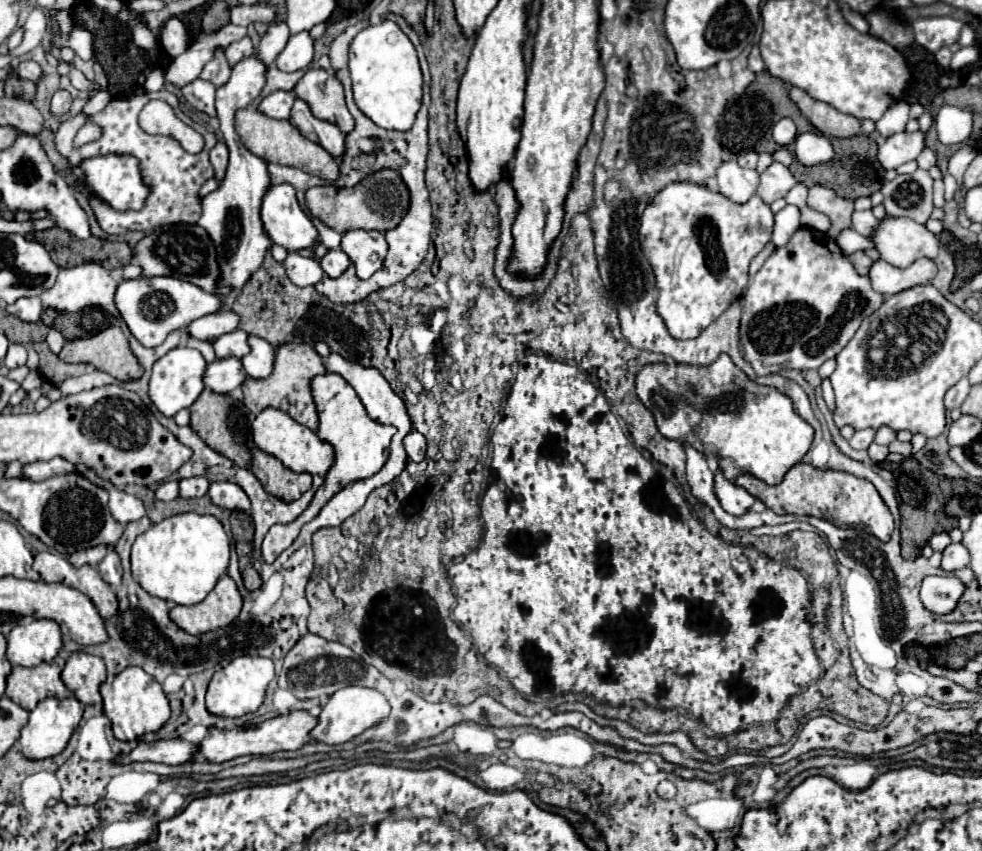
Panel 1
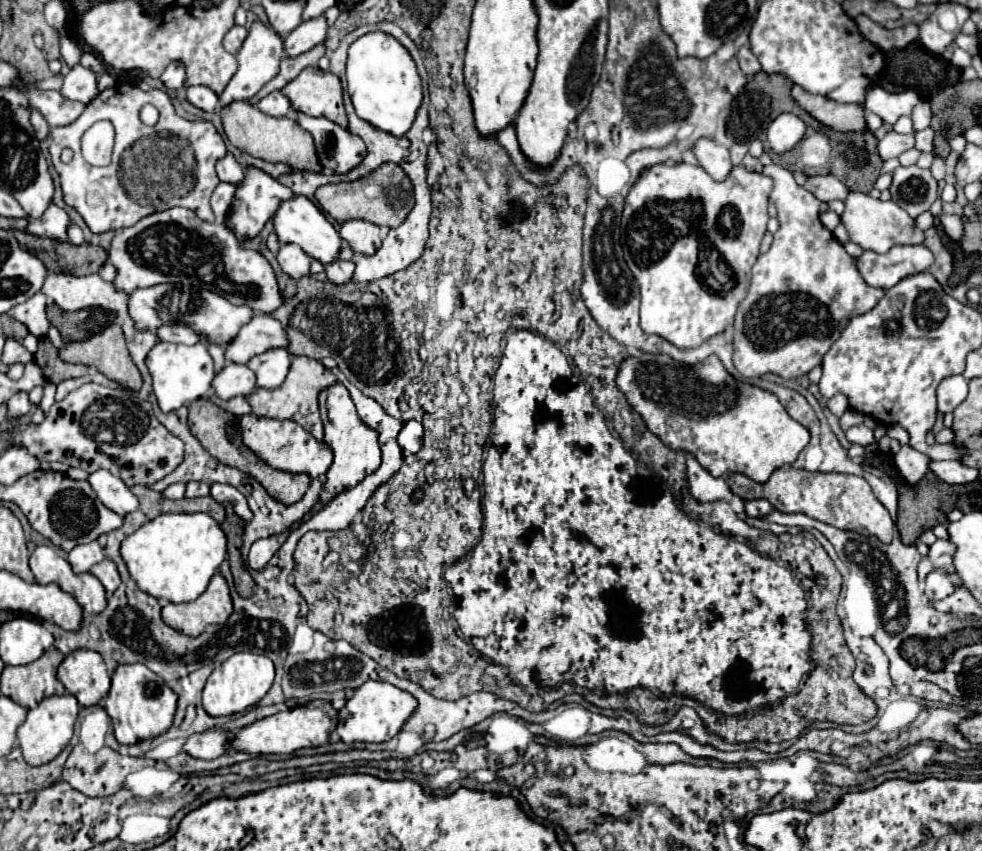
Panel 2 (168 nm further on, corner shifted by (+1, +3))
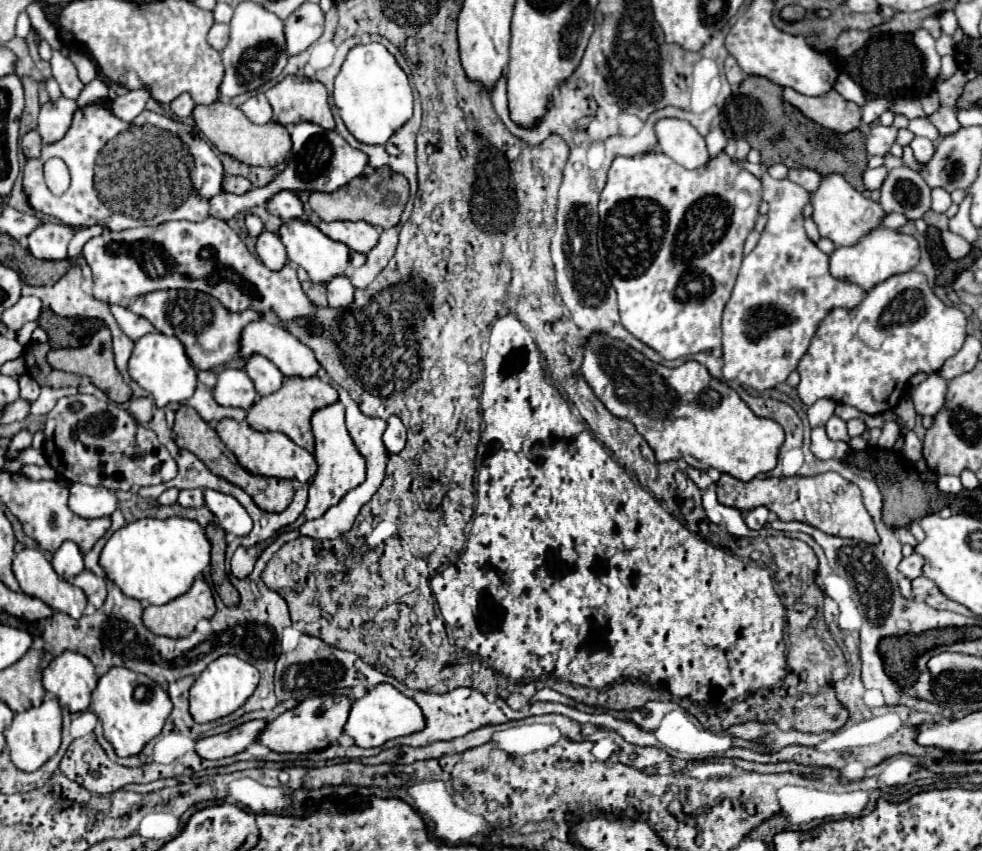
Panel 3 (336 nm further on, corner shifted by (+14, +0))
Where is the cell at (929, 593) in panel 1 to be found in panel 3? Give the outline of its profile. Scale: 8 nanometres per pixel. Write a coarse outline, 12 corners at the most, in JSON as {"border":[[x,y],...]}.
{"border":[[928,577],[912,581],[914,597],[926,597],[934,589]]}

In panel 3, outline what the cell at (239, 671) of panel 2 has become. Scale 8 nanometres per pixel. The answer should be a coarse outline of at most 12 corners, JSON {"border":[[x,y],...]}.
{"border":[[218,657],[190,689],[190,715],[208,723],[254,693],[258,669]]}

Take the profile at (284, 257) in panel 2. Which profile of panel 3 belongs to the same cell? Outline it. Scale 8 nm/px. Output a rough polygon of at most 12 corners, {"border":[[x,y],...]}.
{"border":[[276,233],[256,239],[256,253],[272,271],[288,265],[286,249]]}

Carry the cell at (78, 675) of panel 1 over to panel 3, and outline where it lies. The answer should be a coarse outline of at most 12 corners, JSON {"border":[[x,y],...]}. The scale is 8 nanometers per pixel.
{"border":[[74,651],[44,669],[44,689],[70,713],[88,709],[98,677]]}

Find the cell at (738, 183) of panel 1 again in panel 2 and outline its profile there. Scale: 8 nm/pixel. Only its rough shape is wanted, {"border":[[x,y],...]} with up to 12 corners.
{"border":[[709,138],[693,144],[699,166],[715,180],[733,168],[729,150]]}

